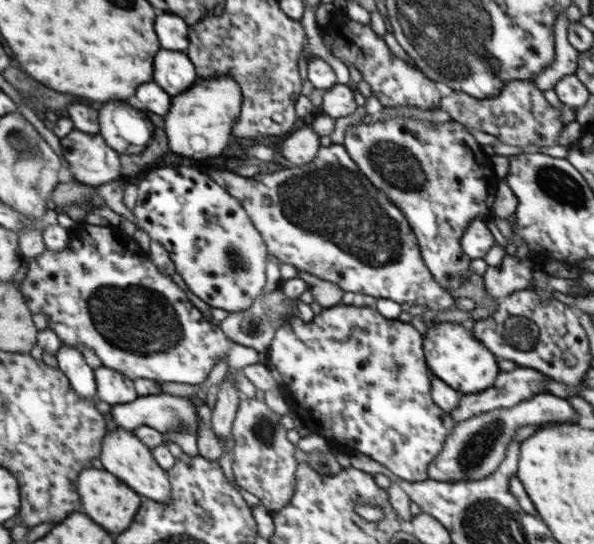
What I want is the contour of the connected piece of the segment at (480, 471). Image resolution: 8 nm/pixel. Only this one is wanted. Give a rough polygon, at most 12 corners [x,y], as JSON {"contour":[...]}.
{"contour":[[536,394],[459,421],[427,479],[485,479],[517,429],[569,422],[568,400]]}

